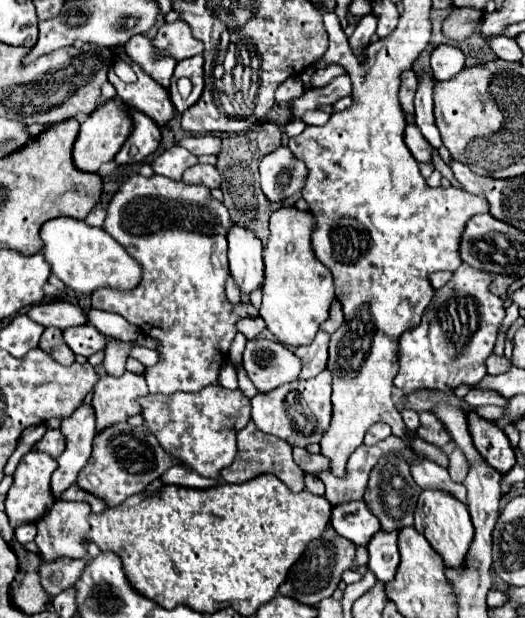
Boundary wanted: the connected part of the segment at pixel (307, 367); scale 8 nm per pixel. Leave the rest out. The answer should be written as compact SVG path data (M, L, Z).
M318 330L318 336L314 338L314 342L310 342L306 346L298 346L294 350L294 354L298 358L302 358L302 374L300 374L302 380L312 378L326 368L326 364L328 364L328 344L330 344L330 334Z

